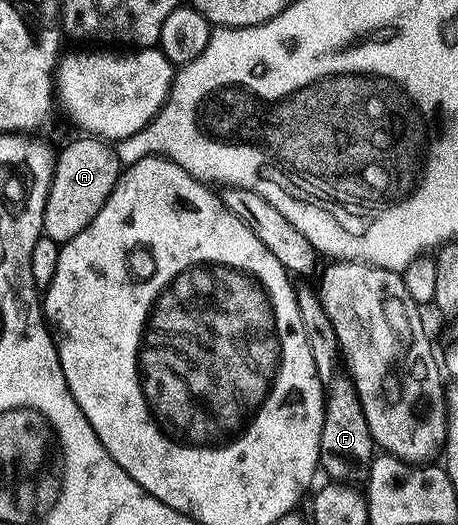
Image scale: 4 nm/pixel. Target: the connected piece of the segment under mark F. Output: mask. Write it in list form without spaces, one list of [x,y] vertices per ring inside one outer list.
[[[334,375],[326,389],[325,414],[323,430],[320,436],[320,467],[327,472],[330,479],[345,480],[359,465],[366,467],[375,454],[373,436],[367,426],[366,415],[363,414],[362,403],[359,402],[358,391],[350,375]]]

